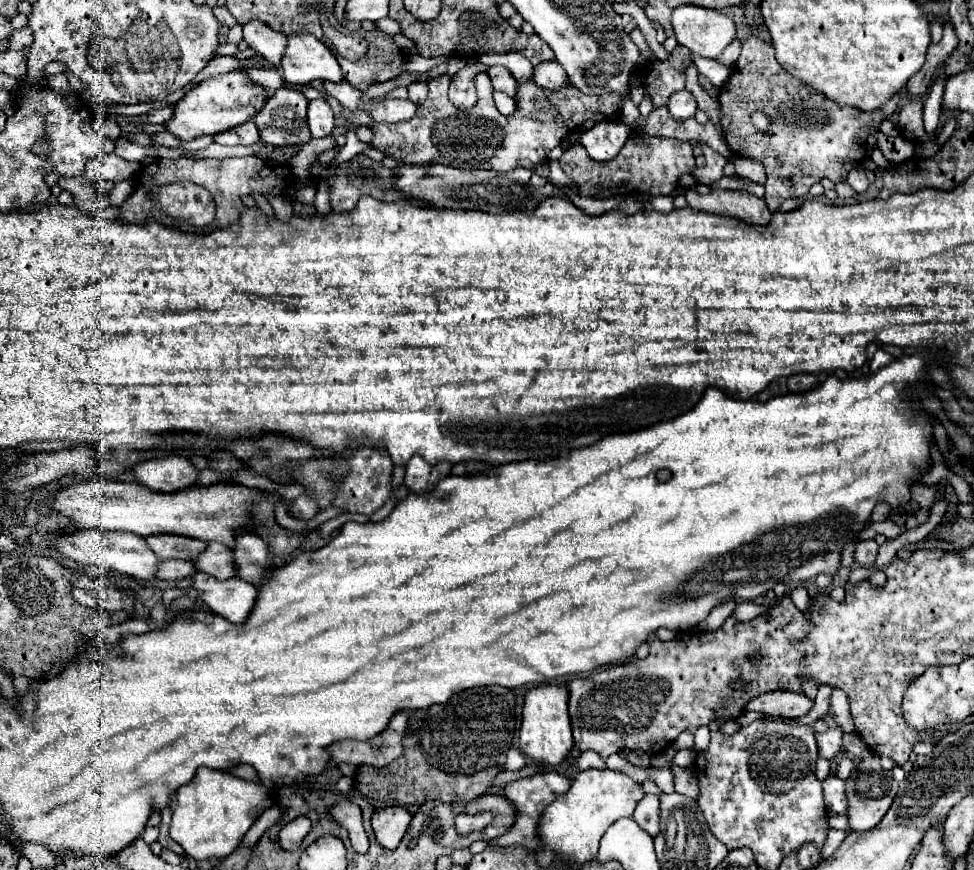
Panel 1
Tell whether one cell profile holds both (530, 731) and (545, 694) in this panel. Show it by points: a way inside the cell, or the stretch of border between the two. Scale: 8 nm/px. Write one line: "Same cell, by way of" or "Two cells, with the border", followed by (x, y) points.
Same cell, by way of (536, 730), (541, 716)

